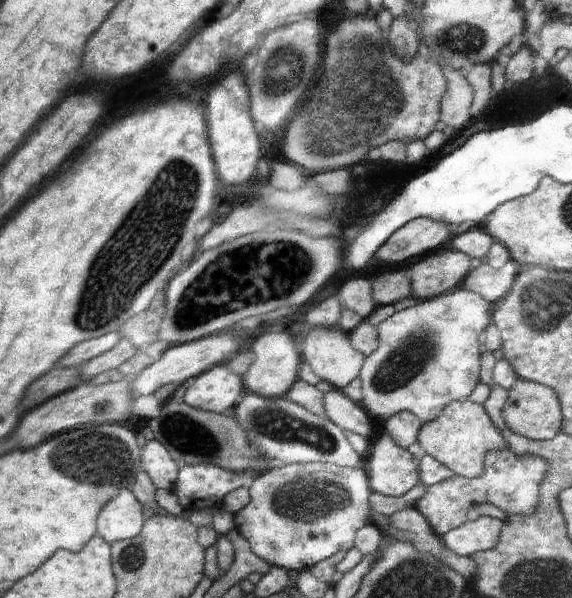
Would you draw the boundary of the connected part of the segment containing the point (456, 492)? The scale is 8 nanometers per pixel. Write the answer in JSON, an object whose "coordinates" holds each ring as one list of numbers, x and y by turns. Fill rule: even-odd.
{"coordinates":[[513,450,494,451,486,460,487,471,477,478,452,476,427,488,416,510,429,522,437,536,464,524,471,505,491,503,508,514,532,515,539,508,541,484,552,465,540,457,517,457]]}

